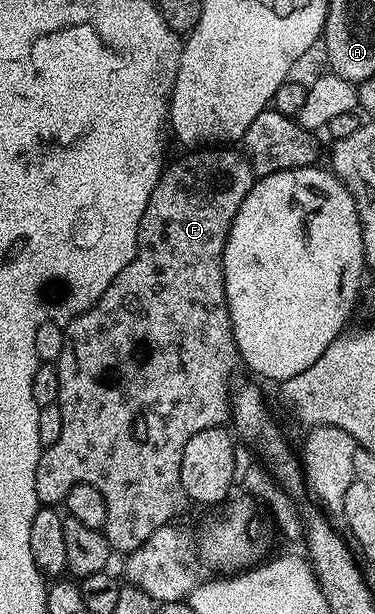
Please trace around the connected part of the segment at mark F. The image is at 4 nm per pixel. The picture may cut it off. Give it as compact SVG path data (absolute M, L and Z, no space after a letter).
M212 146L207 150L192 150L189 156L181 158L177 164L169 163L167 167L160 173L160 181L154 186L150 202L146 206L146 214L142 214L142 222L138 226L138 246L134 258L122 270L122 274L118 274L118 278L114 278L114 282L109 288L104 291L102 298L98 298L98 302L94 307L88 309L87 312L78 314L70 321L63 325L64 329L64 345L62 346L62 354L54 361L54 367L58 374L58 403L62 410L62 435L59 436L58 442L54 442L54 446L43 449L40 453L40 461L38 462L38 470L34 478L34 490L38 494L41 505L56 506L59 505L66 498L66 494L70 494L70 490L79 484L89 484L94 486L94 490L99 490L102 498L106 498L106 522L103 526L103 534L107 538L108 543L113 546L124 544L123 551L125 553L138 550L138 546L142 546L146 542L146 538L150 538L150 534L154 534L154 530L158 530L163 524L172 524L175 521L175 516L183 510L184 507L189 507L190 501L188 495L182 490L182 450L186 450L186 442L190 438L194 438L194 434L198 434L198 430L206 430L207 428L218 428L227 425L230 420L230 387L228 383L232 380L232 375L236 372L236 364L241 363L240 353L236 350L236 339L232 333L232 319L228 313L228 303L226 302L226 290L224 289L224 247L226 246L226 238L230 234L230 226L234 222L234 218L238 214L238 206L242 206L242 202L246 198L246 194L250 194L252 185L254 183L254 173L252 165L248 163L247 156L241 154L239 151L231 152L233 149L228 146Z

